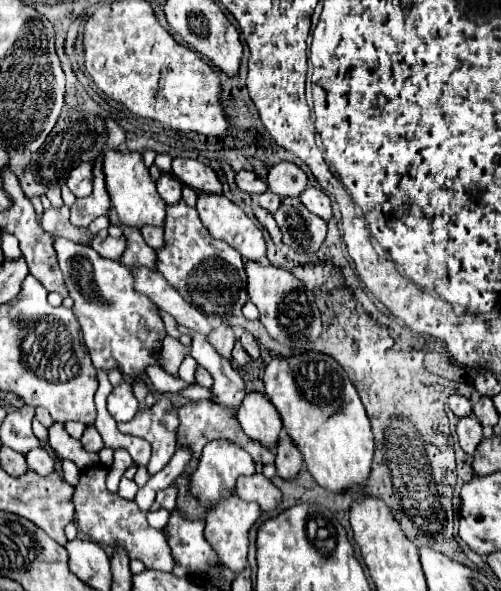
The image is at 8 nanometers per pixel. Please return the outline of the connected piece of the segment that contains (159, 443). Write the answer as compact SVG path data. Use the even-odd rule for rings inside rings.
M162 397L150 410L142 410L130 422L117 423L120 432L132 432L146 438L152 444L152 458L148 462L148 474L160 472L176 452L176 408Z

